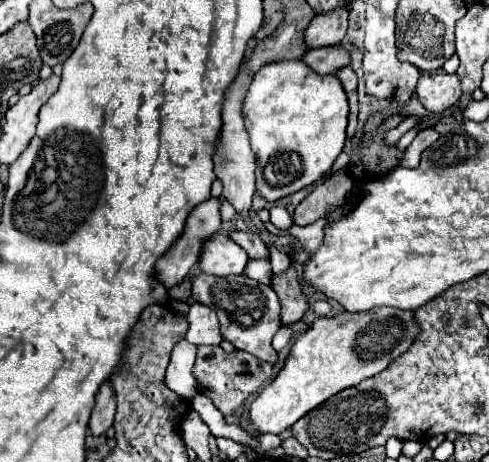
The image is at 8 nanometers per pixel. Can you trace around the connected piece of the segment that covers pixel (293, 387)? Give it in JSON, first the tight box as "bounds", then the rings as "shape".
{"bounds":[247,307,419,435],"shape":[[[377,307],[367,313],[353,313],[347,321],[341,317],[317,317],[309,329],[295,339],[277,377],[263,387],[247,407],[251,427],[261,435],[279,435],[331,395],[381,373],[389,361],[411,347],[417,333],[419,329],[411,311],[393,307]]]}

